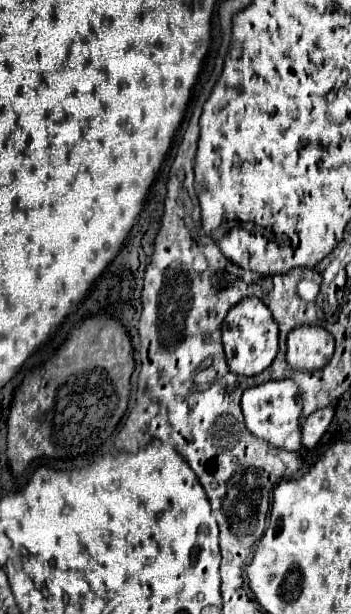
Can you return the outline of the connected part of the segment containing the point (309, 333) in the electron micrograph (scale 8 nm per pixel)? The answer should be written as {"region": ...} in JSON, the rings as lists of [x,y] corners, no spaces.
{"region":[[[300,325],[288,333],[288,365],[300,371],[318,371],[334,353],[334,335],[316,325]]]}

